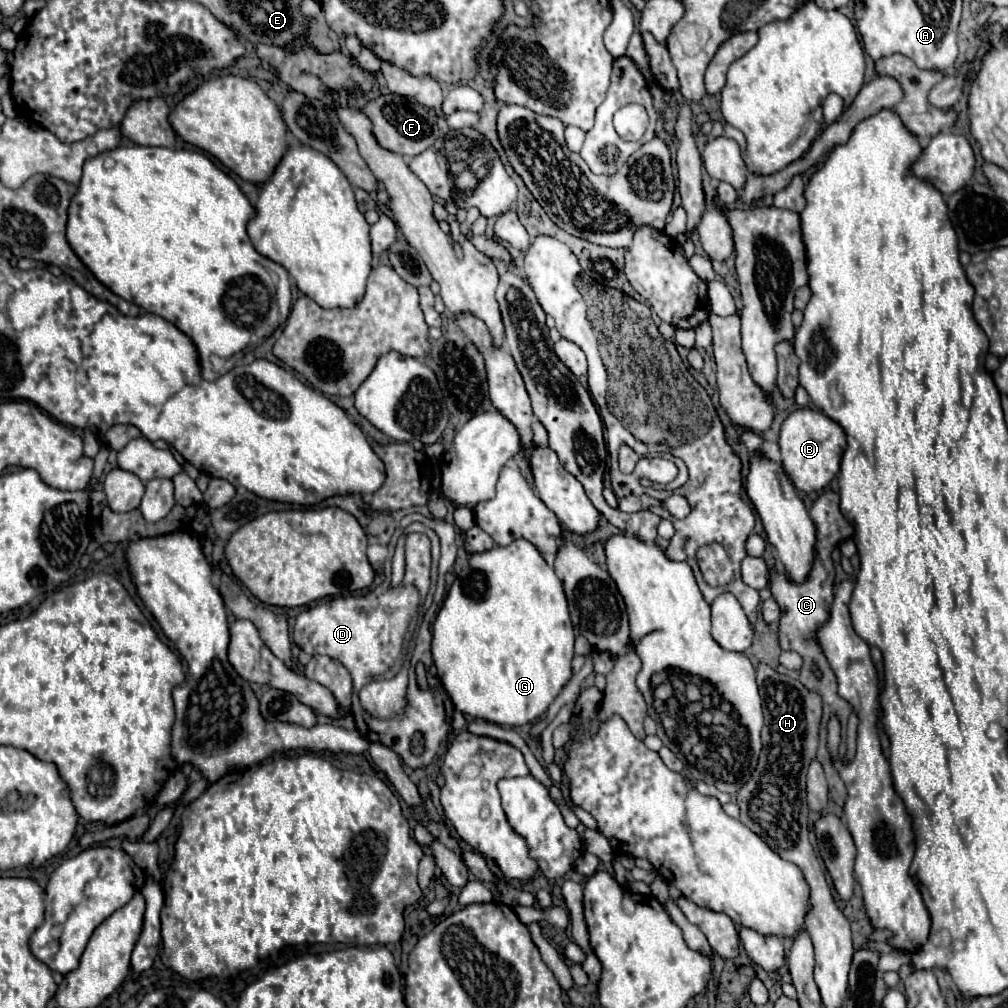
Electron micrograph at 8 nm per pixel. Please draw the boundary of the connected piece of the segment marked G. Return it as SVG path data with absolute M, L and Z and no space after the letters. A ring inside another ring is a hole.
M520 538L520 540L512 542L510 546L504 546L504 548L496 546L488 552L470 556L470 576L468 576L468 580L466 578L456 578L456 582L452 584L436 620L434 620L434 626L432 626L432 656L434 656L434 664L438 668L438 676L444 684L444 688L446 688L446 692L450 694L456 710L460 710L462 714L468 714L468 716L474 716L474 718L484 718L486 722L500 724L500 726L524 726L524 724L530 724L530 722L538 720L548 710L548 706L556 700L560 690L572 678L574 626L570 624L570 612L568 612L568 602L566 602L566 596L564 596L562 582L558 580L554 570L546 564L546 560L542 558L542 554L536 550L534 544Z

